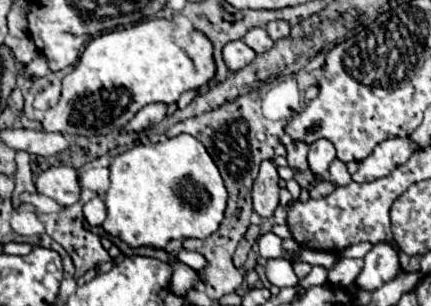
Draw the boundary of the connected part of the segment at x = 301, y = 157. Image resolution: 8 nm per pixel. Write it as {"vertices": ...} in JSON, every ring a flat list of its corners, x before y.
{"vertices":[[284,141,286,145,286,159,288,159,288,167,294,171,306,171,308,169,308,161,306,161,306,153,308,153,308,145,304,143,294,143,294,141]]}

